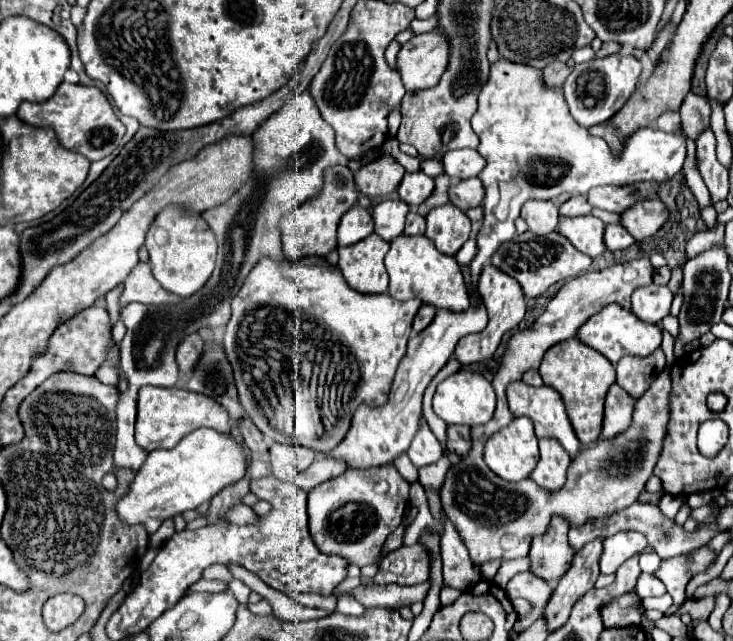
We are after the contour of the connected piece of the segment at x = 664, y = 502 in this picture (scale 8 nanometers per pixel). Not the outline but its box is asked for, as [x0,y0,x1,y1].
[660,493,682,519]

